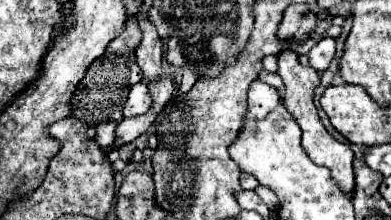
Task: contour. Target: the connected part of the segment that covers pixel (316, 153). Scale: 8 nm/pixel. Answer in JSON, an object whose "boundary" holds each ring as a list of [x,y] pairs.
{"boundary":[[[283,51],[279,55],[279,69],[277,69],[277,75],[283,79],[285,83],[285,107],[287,111],[293,115],[293,119],[297,121],[297,125],[301,127],[303,131],[303,149],[307,151],[307,155],[311,157],[313,163],[317,165],[323,165],[331,171],[333,179],[339,181],[339,187],[341,191],[351,197],[353,195],[353,189],[355,189],[355,173],[353,173],[353,151],[349,145],[343,145],[341,141],[333,139],[327,129],[323,127],[319,115],[317,115],[317,107],[313,103],[313,95],[315,95],[315,89],[319,87],[319,75],[315,69],[307,69],[299,63],[297,59],[297,53],[295,51]]]}

